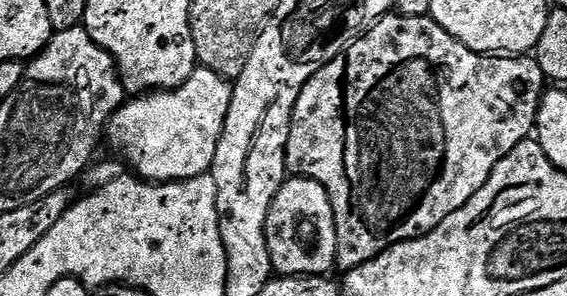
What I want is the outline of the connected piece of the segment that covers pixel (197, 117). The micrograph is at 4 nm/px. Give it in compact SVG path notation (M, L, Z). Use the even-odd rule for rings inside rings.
M196 68L195 74L178 89L139 95L118 106L105 126L106 140L111 140L118 156L148 183L204 176L210 170L225 127L232 86L220 73Z

